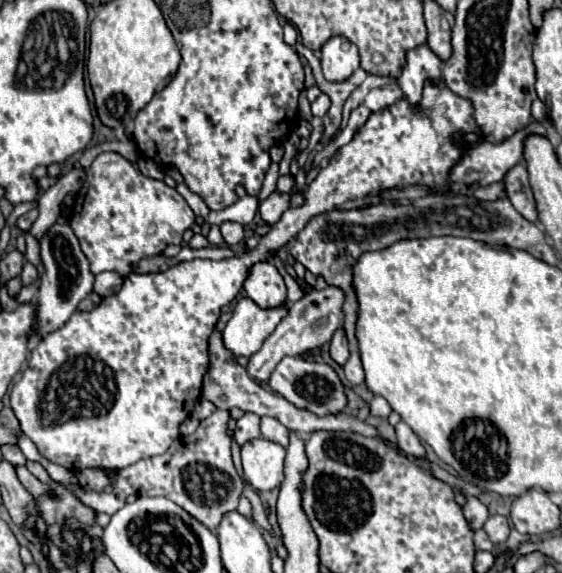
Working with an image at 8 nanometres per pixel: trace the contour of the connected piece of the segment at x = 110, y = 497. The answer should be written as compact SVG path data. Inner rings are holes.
M218 409L214 415L200 421L200 425L194 433L194 439L192 439L192 435L180 437L172 443L172 447L164 455L142 459L134 465L120 469L112 493L98 493L98 491L86 491L82 487L74 487L72 485L72 471L66 471L64 467L54 465L48 459L44 459L38 453L36 445L24 433L18 435L18 447L26 455L26 459L40 461L54 481L60 481L66 487L72 487L76 497L82 503L86 503L88 507L92 507L96 513L114 515L126 503L128 495L134 495L134 497L166 497L166 499L174 501L176 505L180 505L184 511L188 511L194 519L204 523L210 531L216 531L216 527L220 525L220 519L228 511L236 511L238 501L240 501L242 491L244 491L244 481L236 473L232 457L230 457L228 419L230 419L230 413Z

